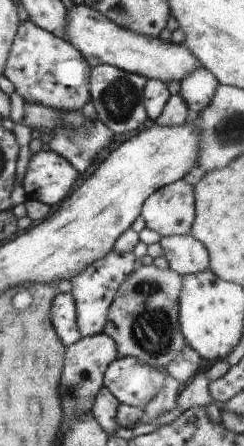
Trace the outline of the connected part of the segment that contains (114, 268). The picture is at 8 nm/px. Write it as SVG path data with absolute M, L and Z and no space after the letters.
M113 250L103 259L88 265L81 273L71 279L73 283L71 293L75 298L77 310L76 320L82 337L103 333L108 309L114 300L116 291L121 287L123 281L141 266L141 259L136 257L133 252L119 253Z

